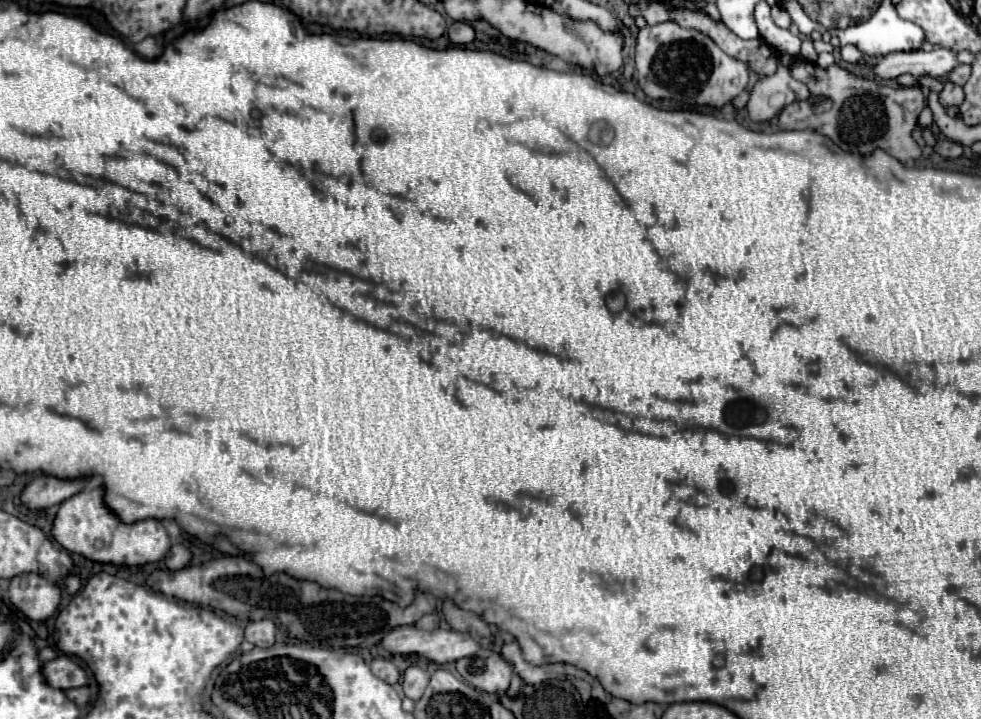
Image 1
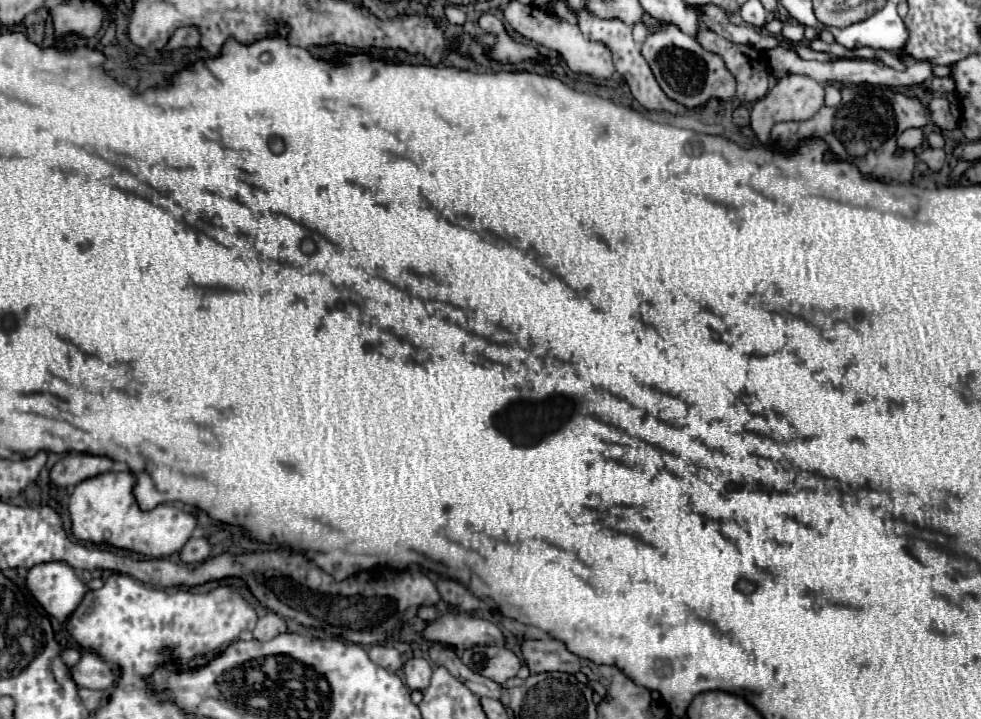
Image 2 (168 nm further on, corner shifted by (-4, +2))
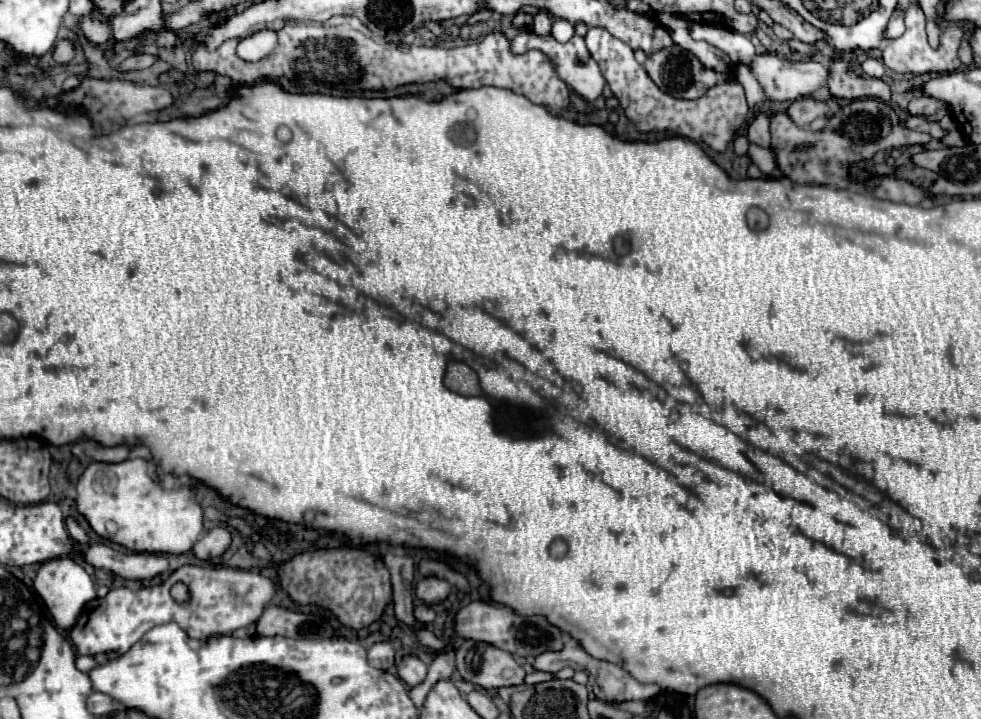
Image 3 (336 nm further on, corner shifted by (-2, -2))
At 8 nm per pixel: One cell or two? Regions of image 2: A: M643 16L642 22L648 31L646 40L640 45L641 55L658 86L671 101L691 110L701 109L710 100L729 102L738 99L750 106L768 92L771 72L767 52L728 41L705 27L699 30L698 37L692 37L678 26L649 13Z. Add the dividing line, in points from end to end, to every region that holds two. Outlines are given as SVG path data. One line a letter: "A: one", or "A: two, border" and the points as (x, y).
A: two, border (698, 37), (698, 41), (705, 48), (715, 52), (722, 59), (733, 76), (737, 98)

